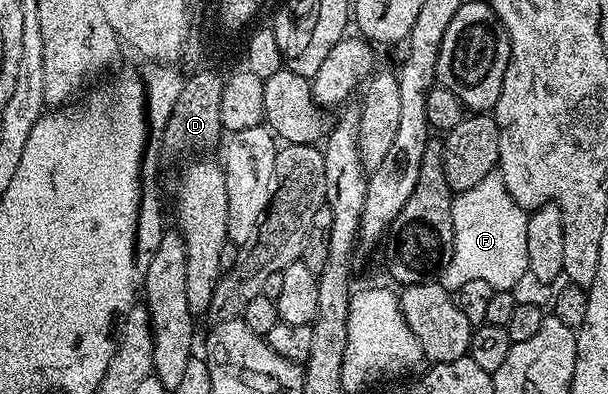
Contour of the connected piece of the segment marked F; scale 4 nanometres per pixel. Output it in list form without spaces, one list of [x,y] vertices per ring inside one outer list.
[[[493,173],[482,177],[474,189],[466,189],[459,192],[452,201],[452,220],[454,221],[454,241],[452,253],[444,270],[440,272],[438,281],[447,291],[454,292],[460,285],[471,280],[483,280],[491,285],[494,291],[512,291],[515,283],[523,275],[529,274],[528,258],[526,257],[526,225],[528,224],[529,212],[519,207],[510,197],[506,185],[499,173]]]

